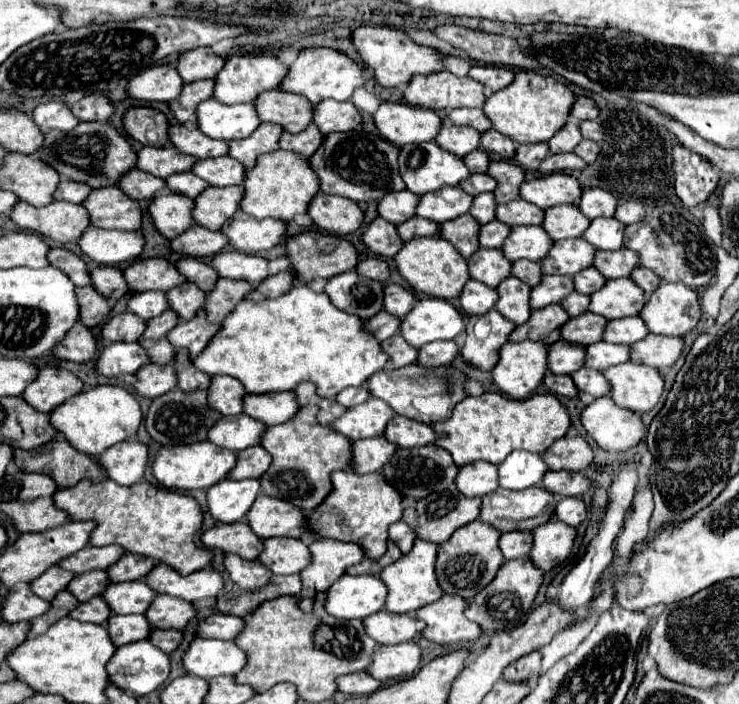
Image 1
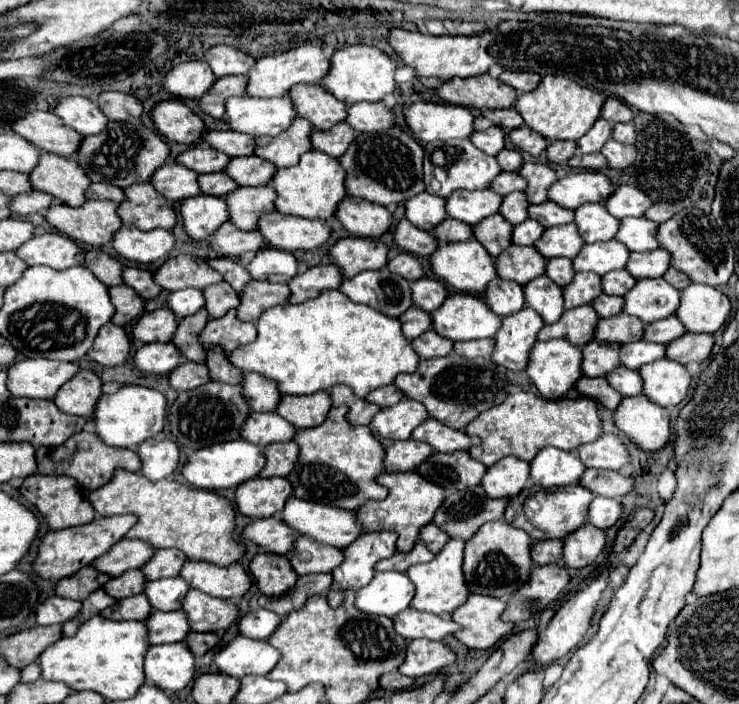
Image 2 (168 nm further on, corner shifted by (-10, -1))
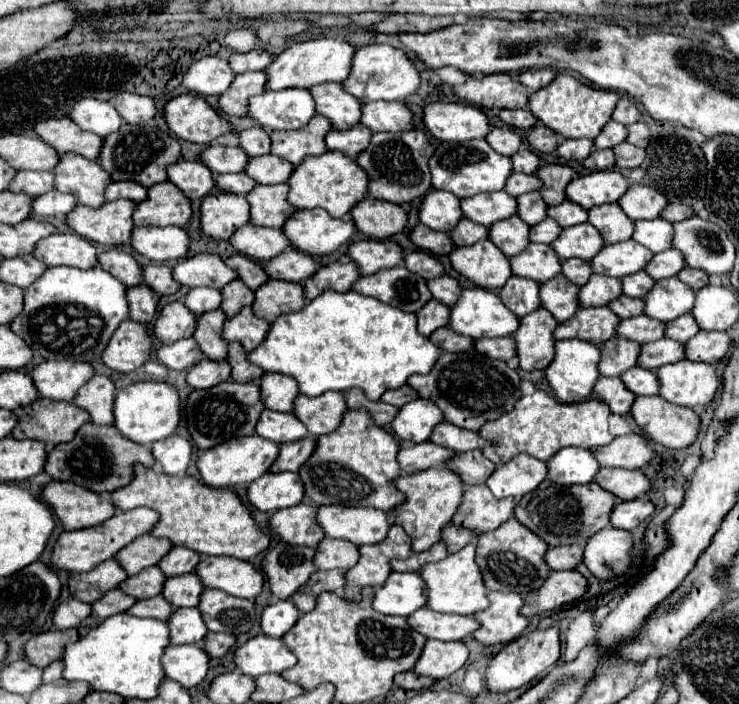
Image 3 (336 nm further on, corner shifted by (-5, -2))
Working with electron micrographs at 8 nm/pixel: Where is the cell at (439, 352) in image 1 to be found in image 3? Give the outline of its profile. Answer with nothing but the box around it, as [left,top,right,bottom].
[475,337,515,361]

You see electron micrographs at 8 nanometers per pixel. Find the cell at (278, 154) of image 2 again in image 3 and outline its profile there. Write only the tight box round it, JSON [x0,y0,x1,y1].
[271,115,331,165]

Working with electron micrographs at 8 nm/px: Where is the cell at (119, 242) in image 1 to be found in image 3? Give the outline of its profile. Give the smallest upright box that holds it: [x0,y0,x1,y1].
[131,225,191,261]

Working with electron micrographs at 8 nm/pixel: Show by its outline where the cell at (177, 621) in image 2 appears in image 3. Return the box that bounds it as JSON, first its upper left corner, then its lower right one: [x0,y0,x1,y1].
[169,607,209,643]

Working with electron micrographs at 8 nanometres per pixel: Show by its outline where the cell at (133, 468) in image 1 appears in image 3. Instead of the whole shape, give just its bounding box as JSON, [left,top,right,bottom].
[153,435,193,475]

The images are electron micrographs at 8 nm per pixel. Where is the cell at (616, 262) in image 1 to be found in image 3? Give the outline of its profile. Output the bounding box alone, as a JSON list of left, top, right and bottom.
[645,249,685,279]

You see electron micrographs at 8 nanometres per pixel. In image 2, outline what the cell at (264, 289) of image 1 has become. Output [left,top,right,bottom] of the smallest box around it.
[288,264,342,304]

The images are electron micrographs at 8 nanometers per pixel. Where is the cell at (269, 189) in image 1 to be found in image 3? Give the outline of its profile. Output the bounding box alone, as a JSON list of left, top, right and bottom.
[289,151,369,217]

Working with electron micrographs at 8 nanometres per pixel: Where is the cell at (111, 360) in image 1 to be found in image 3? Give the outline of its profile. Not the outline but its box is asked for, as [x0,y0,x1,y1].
[157,337,203,371]

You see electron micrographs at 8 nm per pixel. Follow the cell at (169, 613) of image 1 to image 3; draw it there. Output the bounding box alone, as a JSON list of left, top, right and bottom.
[199,589,257,635]

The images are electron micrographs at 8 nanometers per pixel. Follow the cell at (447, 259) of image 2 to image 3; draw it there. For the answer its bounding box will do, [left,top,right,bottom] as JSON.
[449,239,513,289]

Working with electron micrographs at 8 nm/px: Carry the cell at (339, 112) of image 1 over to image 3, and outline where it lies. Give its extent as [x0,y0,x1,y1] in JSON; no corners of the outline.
[361,101,413,131]

